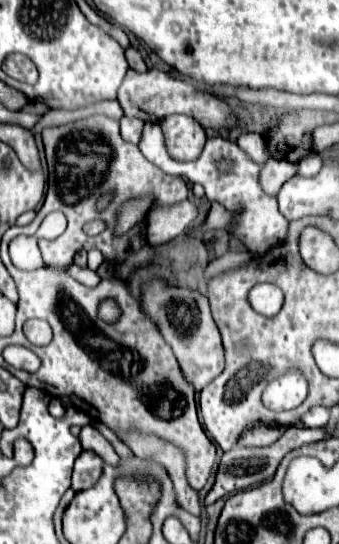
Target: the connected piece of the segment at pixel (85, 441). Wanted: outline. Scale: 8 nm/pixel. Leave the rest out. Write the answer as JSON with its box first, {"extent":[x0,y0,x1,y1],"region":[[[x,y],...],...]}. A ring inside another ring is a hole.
{"extent":[79,426,119,464],"region":[[[83,426],[81,434],[79,434],[79,440],[81,440],[81,444],[83,444],[85,450],[97,452],[99,456],[103,456],[105,462],[109,462],[109,464],[113,464],[113,462],[117,464],[119,462],[117,460],[117,452],[113,450],[113,446],[93,426]]]}

